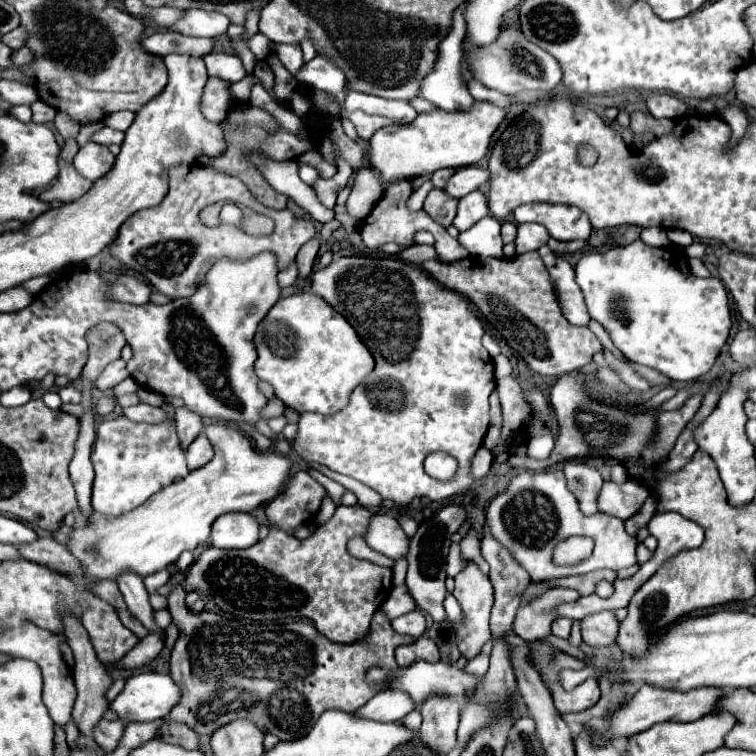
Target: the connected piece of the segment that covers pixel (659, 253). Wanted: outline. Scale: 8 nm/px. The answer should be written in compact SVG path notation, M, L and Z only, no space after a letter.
M635 240L627 246L613 246L607 252L585 252L575 266L575 282L583 292L589 316L605 328L623 356L655 368L677 382L695 382L705 374L725 346L733 326L723 282L719 278L693 276L683 250L673 246L655 248L643 240Z

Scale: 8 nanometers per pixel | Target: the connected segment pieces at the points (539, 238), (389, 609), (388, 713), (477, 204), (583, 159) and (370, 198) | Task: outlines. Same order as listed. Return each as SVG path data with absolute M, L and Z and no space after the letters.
M517 224L517 254L529 252L529 250L539 250L541 244L547 244L549 234L541 224Z
M404 584L401 586L394 586L380 609L390 620L393 620L415 608L415 601L411 598L406 585Z
M381 692L353 714L357 718L375 720L375 722L395 722L405 714L409 714L411 710L413 710L411 700L407 700L403 692Z
M473 190L467 196L459 198L459 208L457 208L457 216L453 220L453 226L463 232L463 230L467 230L471 224L475 224L477 220L481 220L487 214L489 214L487 198L483 196L481 190Z
M583 145L579 147L578 158L581 164L590 166L596 162L598 154L590 145Z
M369 168L359 170L347 200L347 212L363 220L365 216L369 216L371 208L381 200L381 196L383 196L383 188L379 178L373 174L373 170Z

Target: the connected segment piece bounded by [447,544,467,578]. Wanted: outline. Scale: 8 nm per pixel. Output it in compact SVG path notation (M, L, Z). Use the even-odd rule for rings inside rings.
M451 544L449 556L447 556L447 572L449 572L449 576L453 578L455 574L459 574L461 568L463 568L463 564L467 564L467 560L463 560L459 556L459 544Z

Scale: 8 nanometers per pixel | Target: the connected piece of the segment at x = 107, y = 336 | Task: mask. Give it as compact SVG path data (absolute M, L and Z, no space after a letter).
M99 324L87 332L89 336L89 360L83 368L83 378L95 382L103 368L117 360L125 346L123 334L113 324Z

